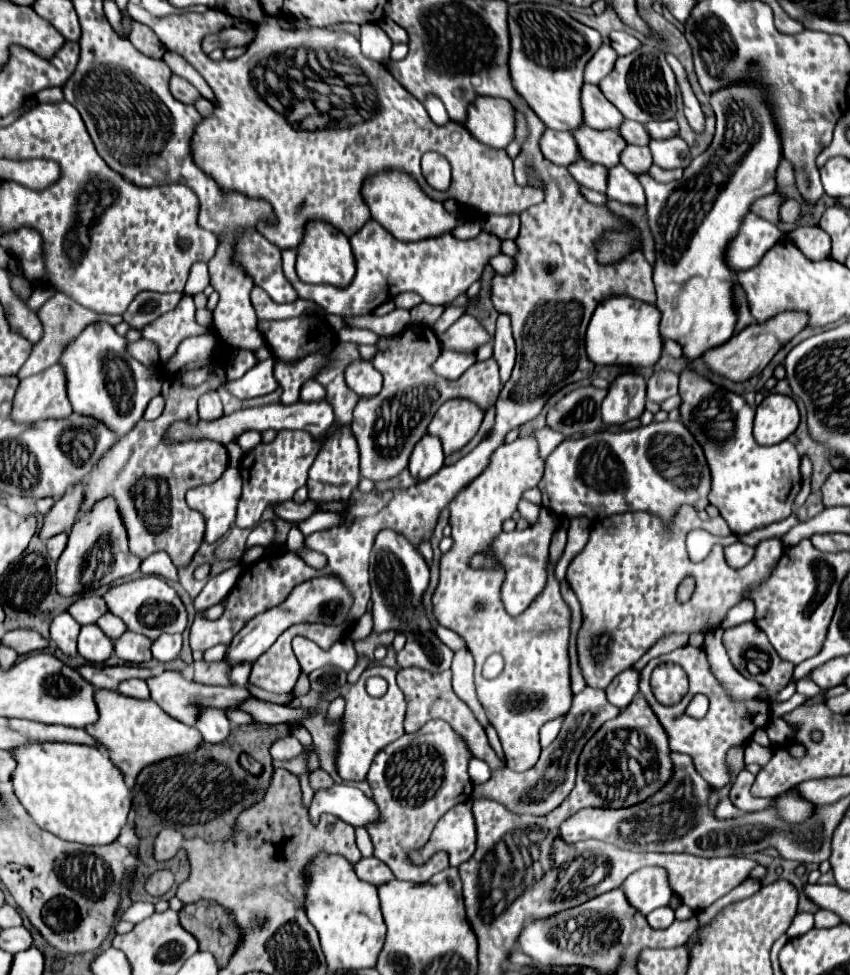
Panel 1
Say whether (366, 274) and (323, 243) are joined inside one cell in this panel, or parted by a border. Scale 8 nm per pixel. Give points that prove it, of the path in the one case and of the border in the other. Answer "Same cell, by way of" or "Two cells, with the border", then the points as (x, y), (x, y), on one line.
Two cells, with the border (312, 284), (330, 284), (331, 286), (336, 286), (337, 288), (342, 289), (349, 287), (349, 284), (351, 284), (356, 274), (356, 260), (348, 237)

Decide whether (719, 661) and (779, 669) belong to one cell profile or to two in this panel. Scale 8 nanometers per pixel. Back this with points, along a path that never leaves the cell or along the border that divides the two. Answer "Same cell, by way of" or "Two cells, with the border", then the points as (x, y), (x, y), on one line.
Two cells, with the border (724, 629), (722, 641), (731, 664), (737, 672), (746, 676), (749, 680), (756, 680), (760, 687), (764, 688), (764, 691), (759, 696)

